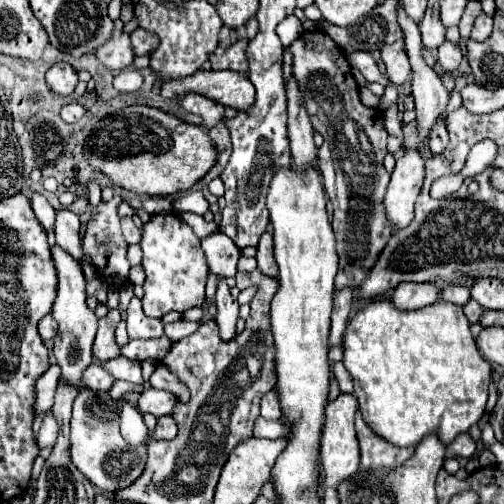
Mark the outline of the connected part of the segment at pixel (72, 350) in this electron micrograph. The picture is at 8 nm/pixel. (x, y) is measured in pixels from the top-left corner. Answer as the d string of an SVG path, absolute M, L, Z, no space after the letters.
M60 246L52 248L52 256L54 256L56 272L58 272L58 296L56 296L54 310L52 310L52 316L58 322L58 334L54 336L52 352L54 352L56 364L62 370L60 380L68 386L74 386L80 392L80 390L88 390L88 386L82 380L82 374L92 364L90 344L94 342L94 336L96 336L98 318L86 306L86 288L84 288L86 282L84 282L84 274L82 274L82 268L78 266L78 262L70 254L66 254Z

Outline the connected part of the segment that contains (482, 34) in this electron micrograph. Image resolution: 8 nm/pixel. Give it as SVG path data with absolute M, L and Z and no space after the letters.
M480 12L474 20L474 28L472 28L470 38L480 42L480 40L486 40L486 36L490 36L490 32L492 32L492 18L488 14Z

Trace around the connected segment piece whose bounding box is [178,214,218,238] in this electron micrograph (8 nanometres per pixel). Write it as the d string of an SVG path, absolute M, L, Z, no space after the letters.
M178 214L178 216L182 216L182 220L186 220L190 224L190 228L194 228L194 232L198 234L198 238L206 238L212 232L218 230L218 224L214 220L206 222L202 216L196 216L196 214Z

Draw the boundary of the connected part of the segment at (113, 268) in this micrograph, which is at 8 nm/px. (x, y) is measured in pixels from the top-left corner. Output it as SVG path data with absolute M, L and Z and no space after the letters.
M114 195L108 202L100 201L98 208L96 208L96 215L88 221L84 242L82 242L90 264L96 268L96 272L102 278L112 278L114 280L114 288L120 288L124 282L128 282L128 274L130 274L130 268L132 268L128 258L126 258L128 244L122 238L120 217L118 215L118 207L121 202L122 199L117 195Z

